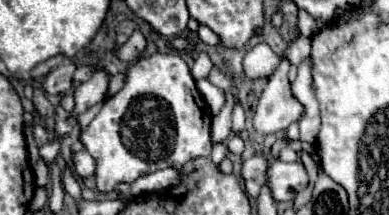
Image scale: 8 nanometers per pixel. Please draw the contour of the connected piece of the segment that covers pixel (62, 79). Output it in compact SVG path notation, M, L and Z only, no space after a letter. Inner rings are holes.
M63 62L59 68L51 70L45 78L45 92L47 94L61 94L67 92L73 84L73 72L75 64L73 62Z

